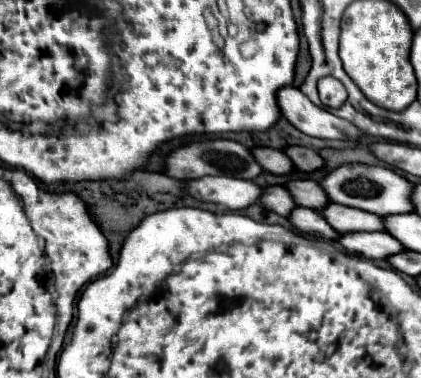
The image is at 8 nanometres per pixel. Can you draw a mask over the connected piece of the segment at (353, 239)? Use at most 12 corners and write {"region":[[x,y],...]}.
{"region":[[344,233],[342,247],[366,259],[404,251],[390,233]]}

